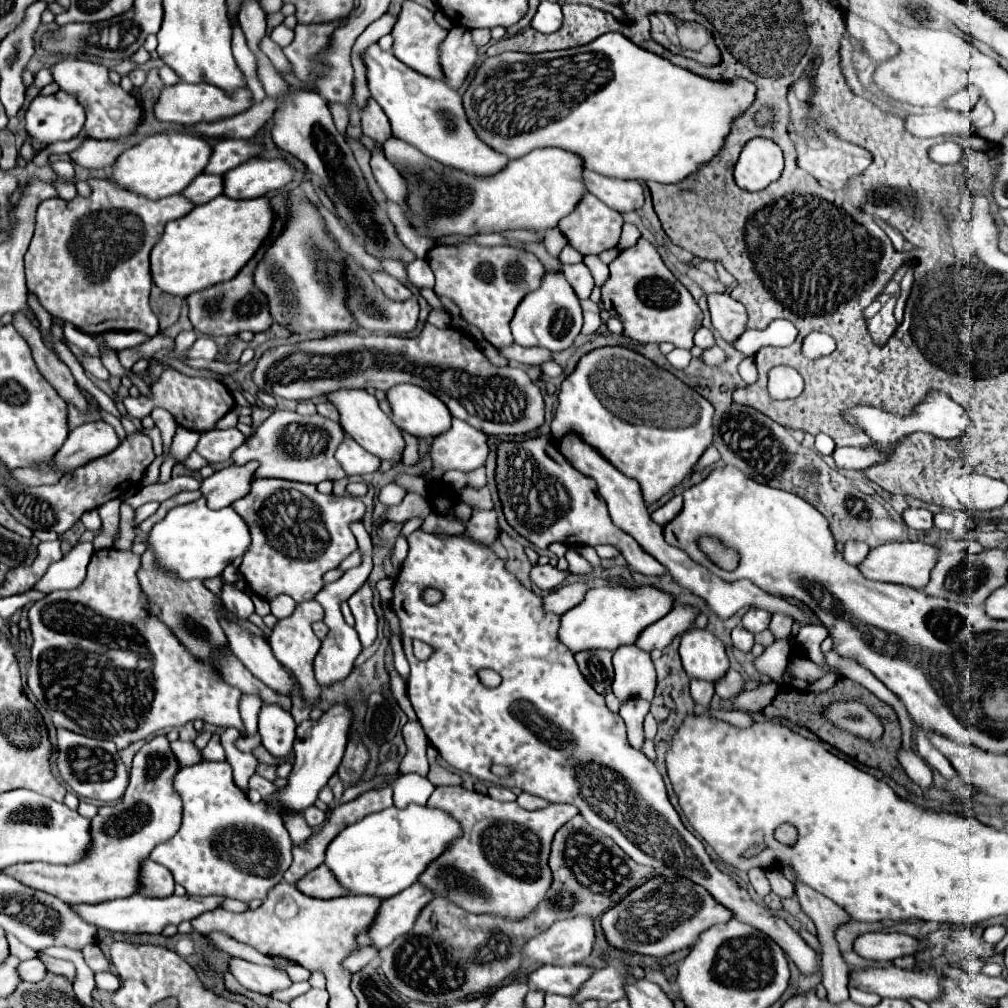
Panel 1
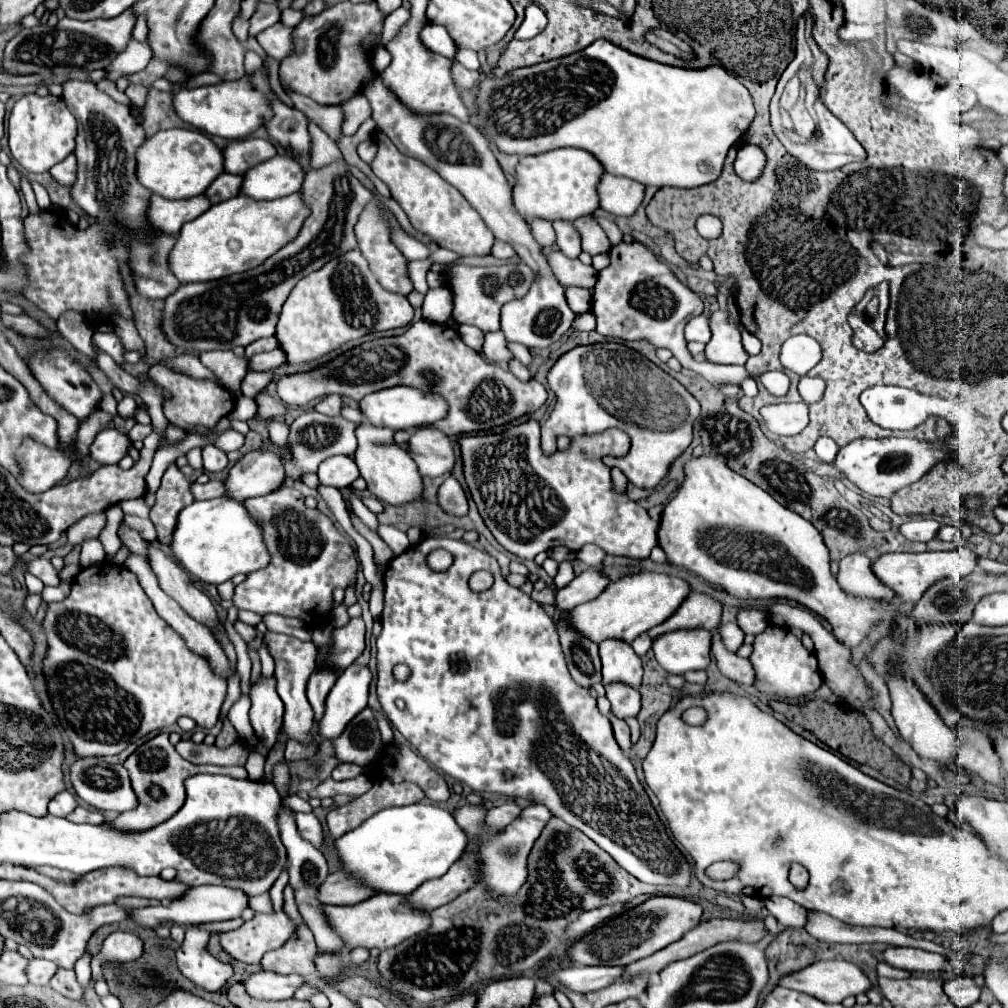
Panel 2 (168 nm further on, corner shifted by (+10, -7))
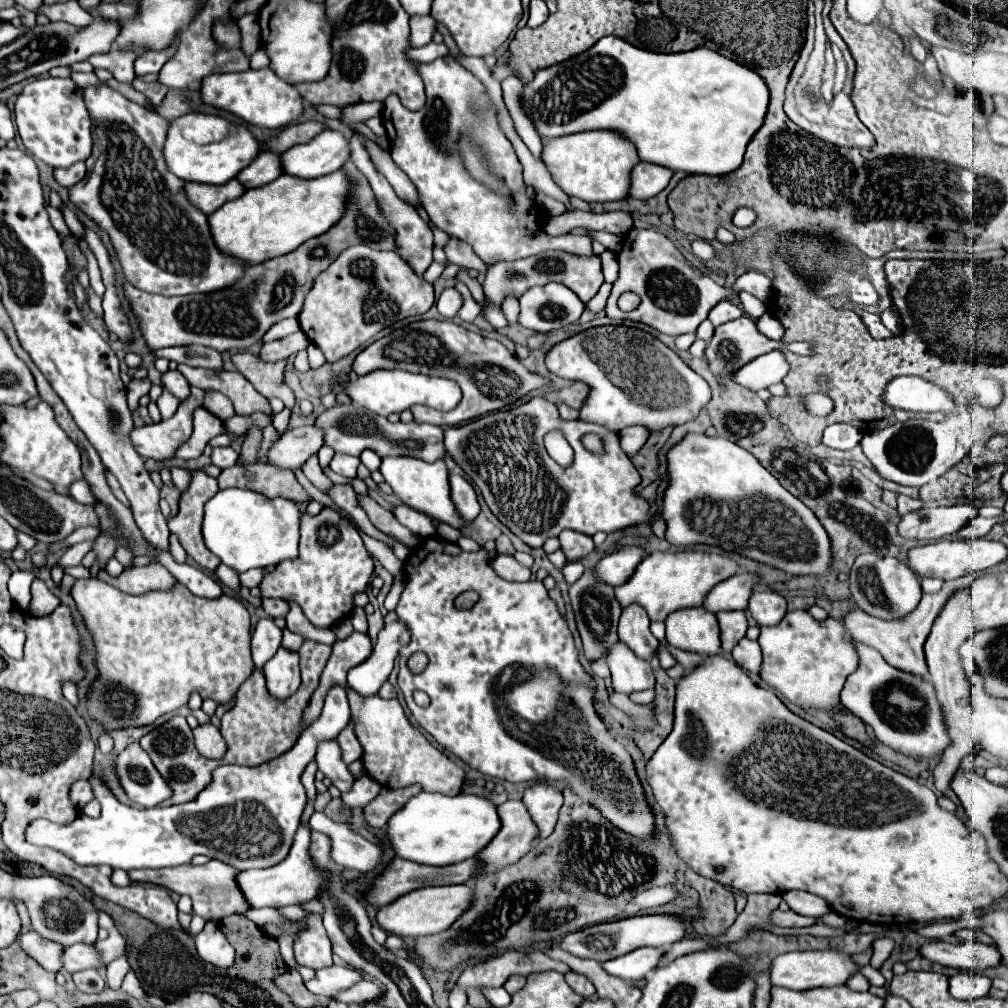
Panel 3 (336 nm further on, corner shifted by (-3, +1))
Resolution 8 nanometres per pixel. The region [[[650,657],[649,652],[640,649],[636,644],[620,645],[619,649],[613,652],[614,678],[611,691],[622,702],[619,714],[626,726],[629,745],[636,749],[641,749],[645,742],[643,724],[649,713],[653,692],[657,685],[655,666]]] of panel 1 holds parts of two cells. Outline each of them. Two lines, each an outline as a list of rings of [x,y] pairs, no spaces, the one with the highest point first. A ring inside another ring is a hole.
[[[636,644],[620,645],[613,652],[614,678],[611,691],[621,702],[640,697],[652,702],[656,671],[649,652]]]
[[[640,697],[630,698],[620,705],[620,717],[624,721],[629,745],[633,748],[641,749],[645,742],[643,724],[645,717],[649,713],[651,702],[641,700]]]

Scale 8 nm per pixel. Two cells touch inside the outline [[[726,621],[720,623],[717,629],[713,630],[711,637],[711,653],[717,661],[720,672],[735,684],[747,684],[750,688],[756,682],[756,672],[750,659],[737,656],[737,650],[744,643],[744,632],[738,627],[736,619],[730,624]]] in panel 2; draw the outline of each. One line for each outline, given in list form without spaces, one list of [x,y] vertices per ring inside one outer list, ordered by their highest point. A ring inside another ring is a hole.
[[[732,619],[730,624],[725,624],[725,622],[721,622],[719,627],[717,627],[723,642],[723,647],[726,647],[729,652],[737,653],[737,650],[744,643],[744,632],[738,627],[736,619]]]
[[[714,629],[711,637],[711,653],[717,661],[720,672],[735,684],[747,684],[750,688],[756,682],[756,672],[750,659],[741,658],[737,653],[727,651],[723,647],[723,642],[718,629]]]

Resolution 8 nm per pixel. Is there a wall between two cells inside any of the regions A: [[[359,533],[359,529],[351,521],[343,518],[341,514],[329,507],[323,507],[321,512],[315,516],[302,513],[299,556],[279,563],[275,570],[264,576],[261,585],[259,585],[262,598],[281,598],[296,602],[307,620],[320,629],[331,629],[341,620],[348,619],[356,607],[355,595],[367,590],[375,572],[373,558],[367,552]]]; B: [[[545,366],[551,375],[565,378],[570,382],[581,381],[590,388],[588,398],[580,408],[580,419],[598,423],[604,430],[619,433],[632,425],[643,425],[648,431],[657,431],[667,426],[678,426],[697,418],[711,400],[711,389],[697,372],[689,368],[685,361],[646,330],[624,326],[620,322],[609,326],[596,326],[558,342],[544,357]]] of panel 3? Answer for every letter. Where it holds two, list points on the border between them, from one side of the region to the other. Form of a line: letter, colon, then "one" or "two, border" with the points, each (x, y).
A: one
B: one

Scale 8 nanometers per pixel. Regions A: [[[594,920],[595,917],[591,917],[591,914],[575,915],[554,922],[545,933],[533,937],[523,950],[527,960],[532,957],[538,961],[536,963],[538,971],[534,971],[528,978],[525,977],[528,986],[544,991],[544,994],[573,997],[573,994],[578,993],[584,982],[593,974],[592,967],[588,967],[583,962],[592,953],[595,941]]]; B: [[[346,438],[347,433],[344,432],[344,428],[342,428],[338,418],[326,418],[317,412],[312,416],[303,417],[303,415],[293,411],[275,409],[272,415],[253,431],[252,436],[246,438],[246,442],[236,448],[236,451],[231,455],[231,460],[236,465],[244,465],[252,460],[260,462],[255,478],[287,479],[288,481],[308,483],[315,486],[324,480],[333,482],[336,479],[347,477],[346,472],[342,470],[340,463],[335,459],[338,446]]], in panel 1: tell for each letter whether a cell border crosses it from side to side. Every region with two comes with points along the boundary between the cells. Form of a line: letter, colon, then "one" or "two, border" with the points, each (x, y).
A: two, border (582, 964), (557, 965), (543, 963), (538, 965)
B: one

